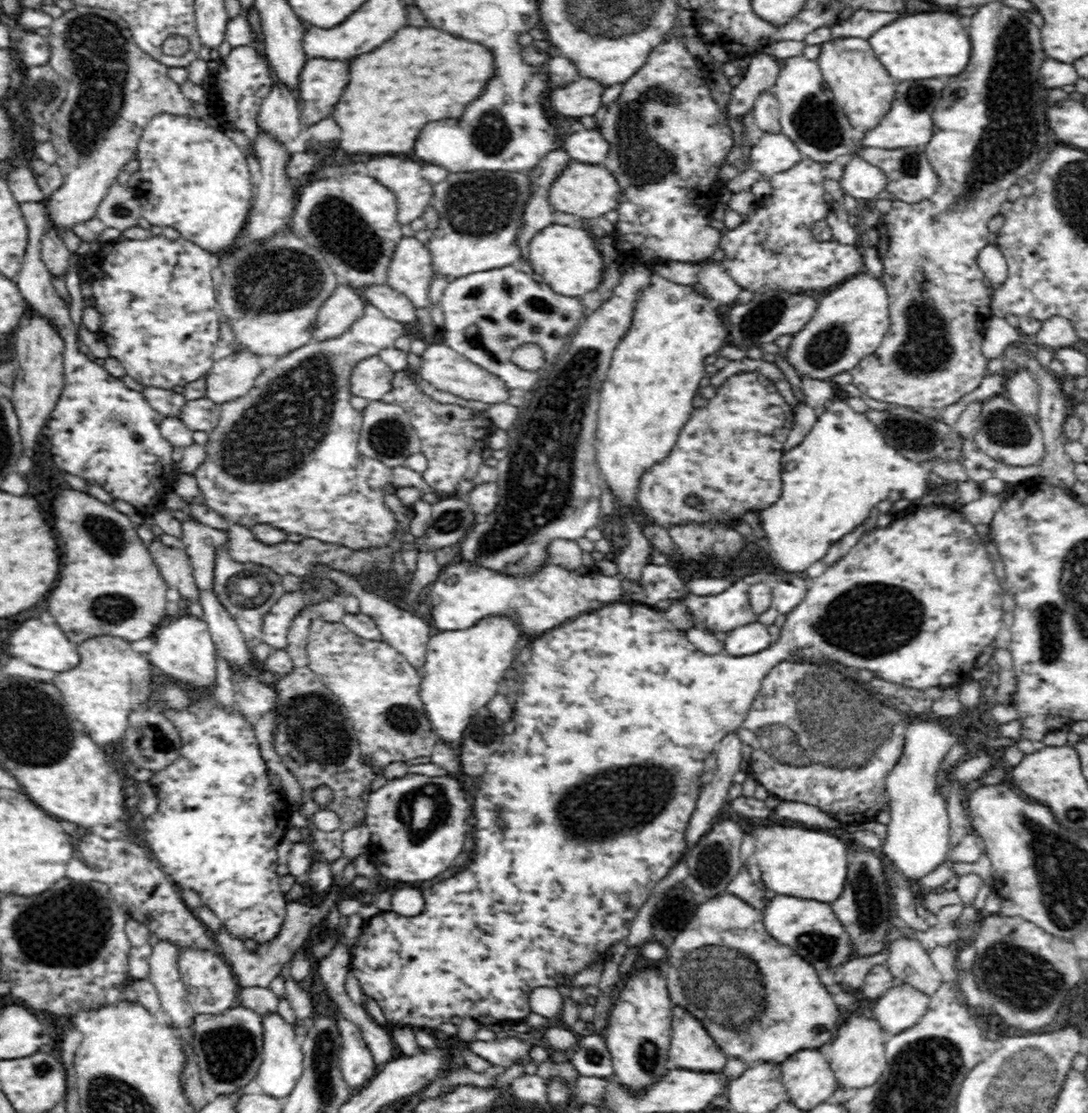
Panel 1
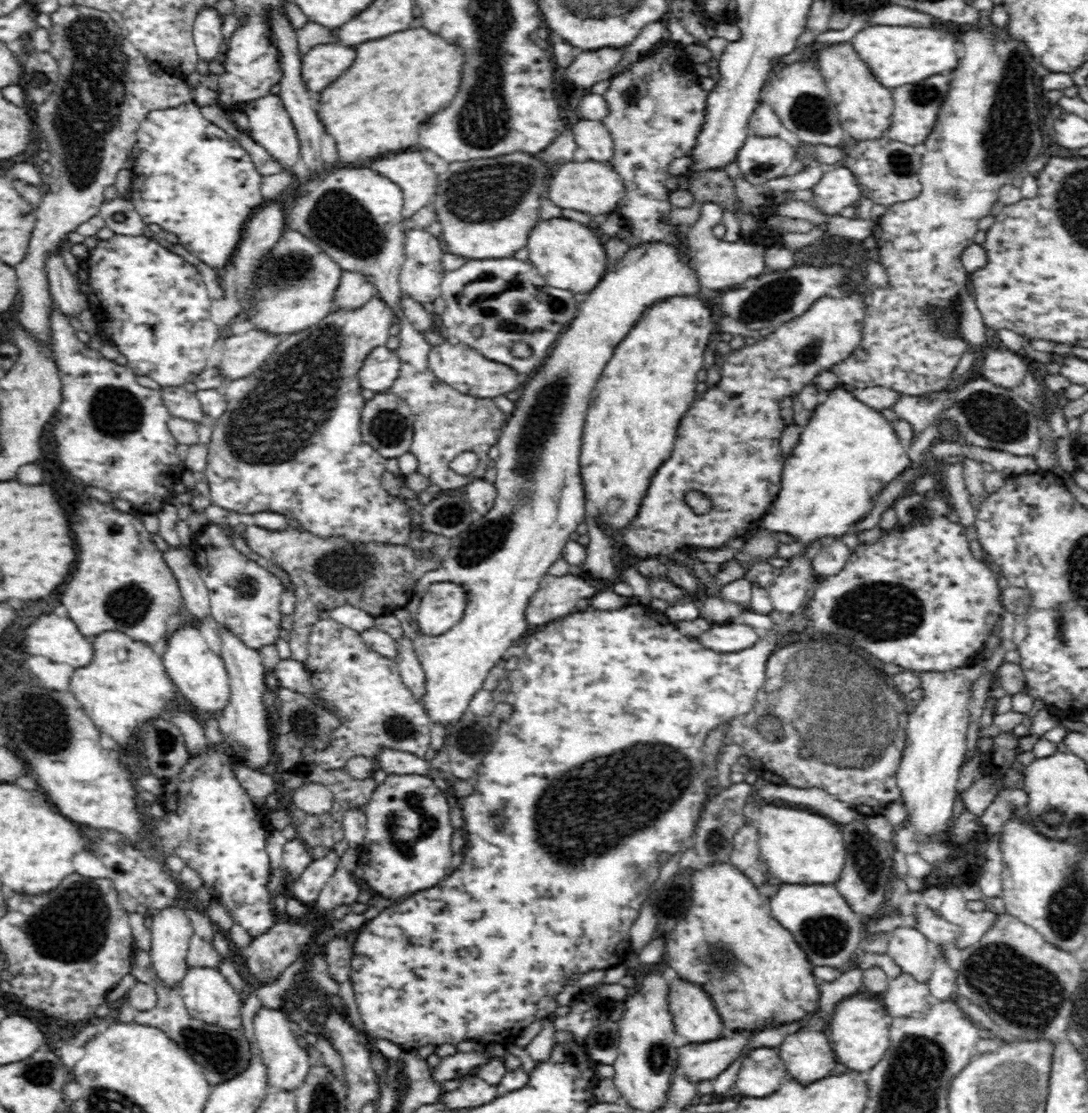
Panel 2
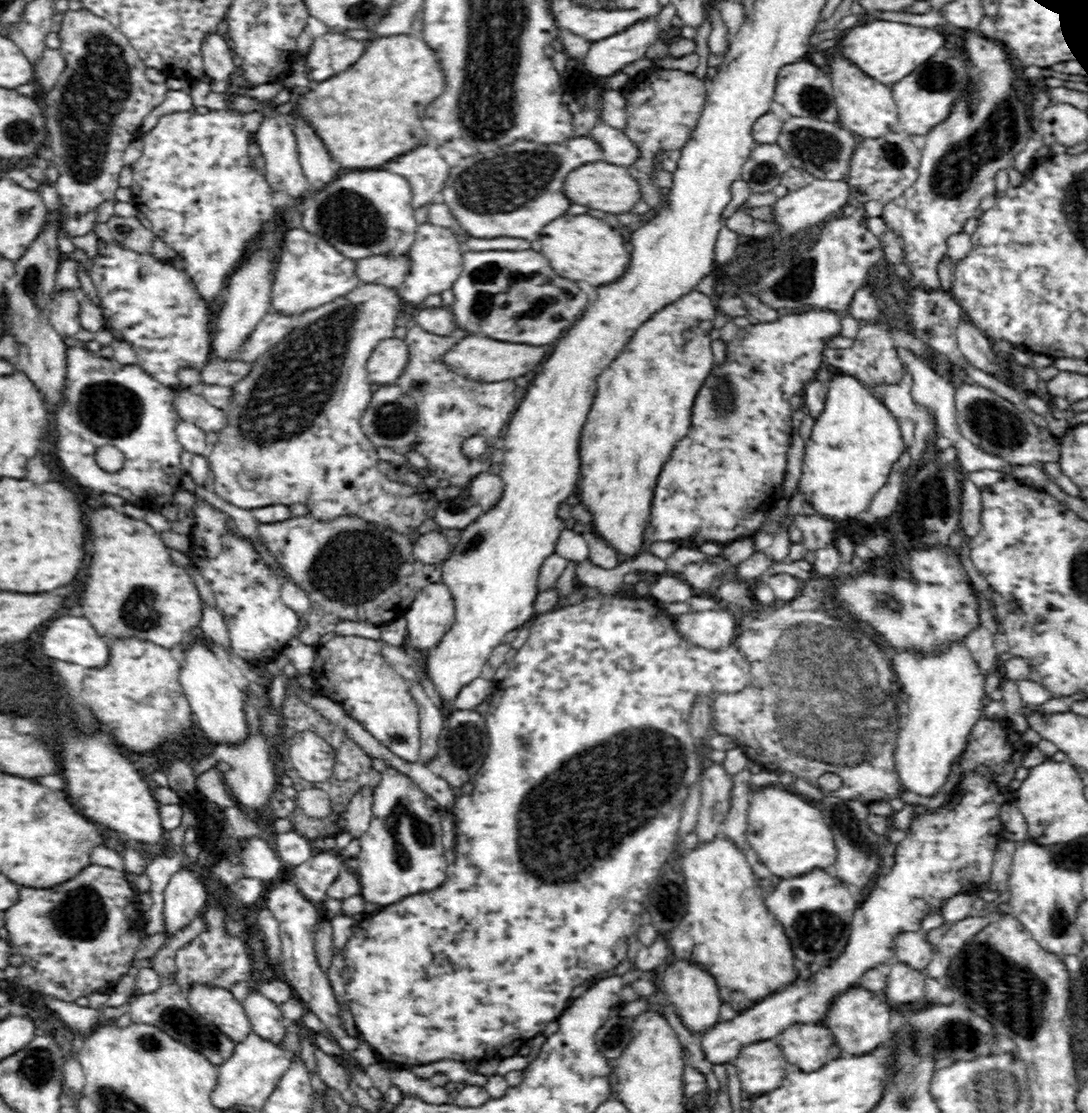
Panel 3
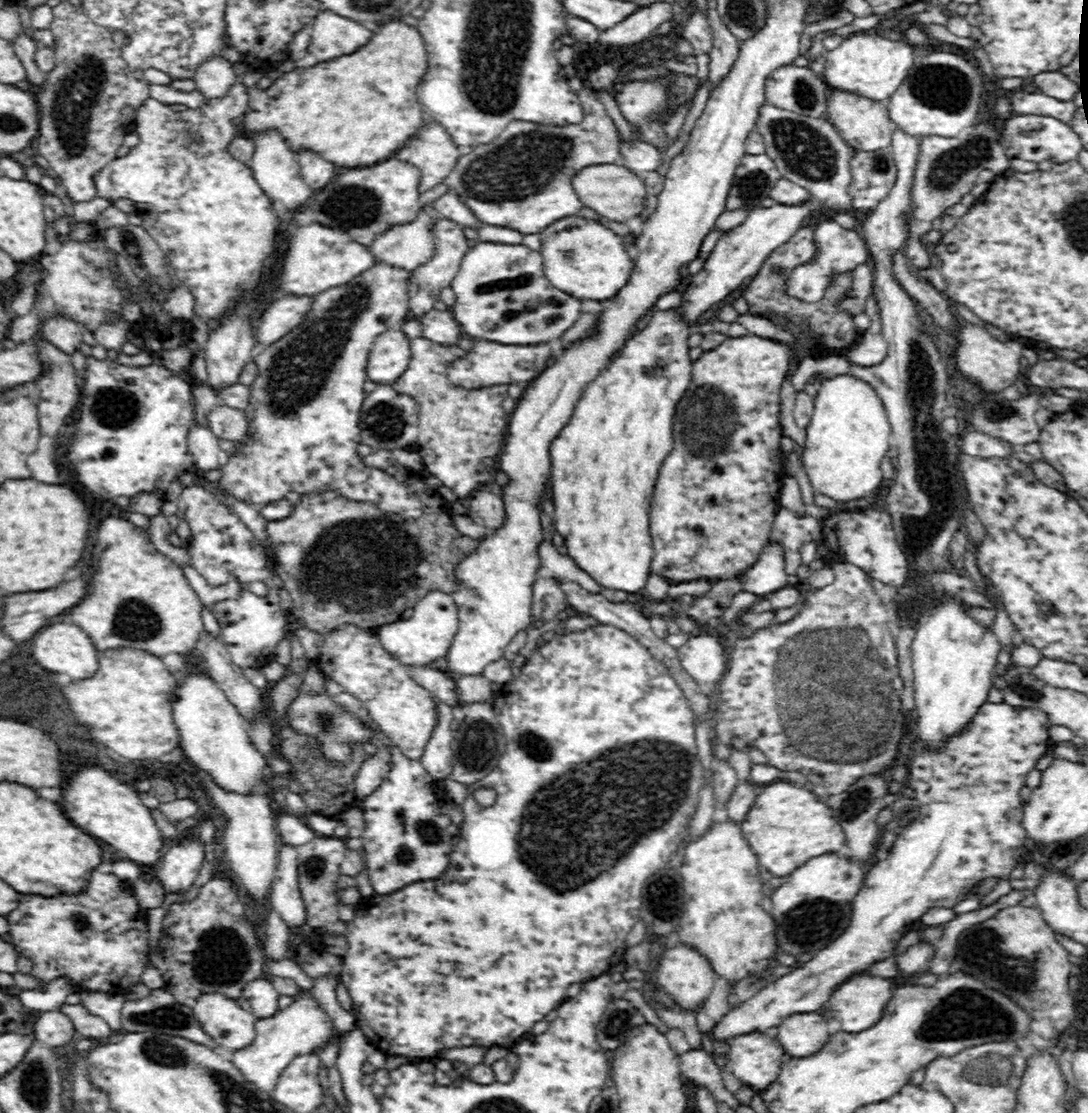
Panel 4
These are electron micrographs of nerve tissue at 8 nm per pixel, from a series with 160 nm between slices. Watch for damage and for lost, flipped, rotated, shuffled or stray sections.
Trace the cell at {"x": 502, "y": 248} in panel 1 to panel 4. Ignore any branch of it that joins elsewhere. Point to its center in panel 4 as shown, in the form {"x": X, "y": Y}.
{"x": 524, "y": 182}

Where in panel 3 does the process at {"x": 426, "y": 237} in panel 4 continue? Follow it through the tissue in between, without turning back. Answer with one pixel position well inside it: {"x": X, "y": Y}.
{"x": 388, "y": 271}

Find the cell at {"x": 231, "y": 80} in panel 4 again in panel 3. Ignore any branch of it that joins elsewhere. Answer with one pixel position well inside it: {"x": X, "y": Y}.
{"x": 217, "y": 59}

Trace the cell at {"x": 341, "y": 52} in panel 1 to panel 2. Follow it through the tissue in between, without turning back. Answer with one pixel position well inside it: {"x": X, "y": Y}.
{"x": 393, "y": 11}

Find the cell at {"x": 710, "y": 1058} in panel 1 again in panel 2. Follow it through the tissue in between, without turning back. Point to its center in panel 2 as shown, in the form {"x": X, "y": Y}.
{"x": 695, "y": 1021}

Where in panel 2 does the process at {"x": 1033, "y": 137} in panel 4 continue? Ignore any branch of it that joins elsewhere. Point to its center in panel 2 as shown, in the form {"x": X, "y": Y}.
{"x": 1072, "y": 132}

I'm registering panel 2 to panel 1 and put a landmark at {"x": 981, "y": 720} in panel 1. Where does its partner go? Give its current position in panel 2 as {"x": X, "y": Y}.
{"x": 996, "y": 721}

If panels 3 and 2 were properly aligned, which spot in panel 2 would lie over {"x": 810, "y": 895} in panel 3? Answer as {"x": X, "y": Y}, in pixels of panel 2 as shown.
{"x": 813, "y": 895}

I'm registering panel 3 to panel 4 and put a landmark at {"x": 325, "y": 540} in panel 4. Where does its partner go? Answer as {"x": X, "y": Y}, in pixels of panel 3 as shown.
{"x": 327, "y": 537}

